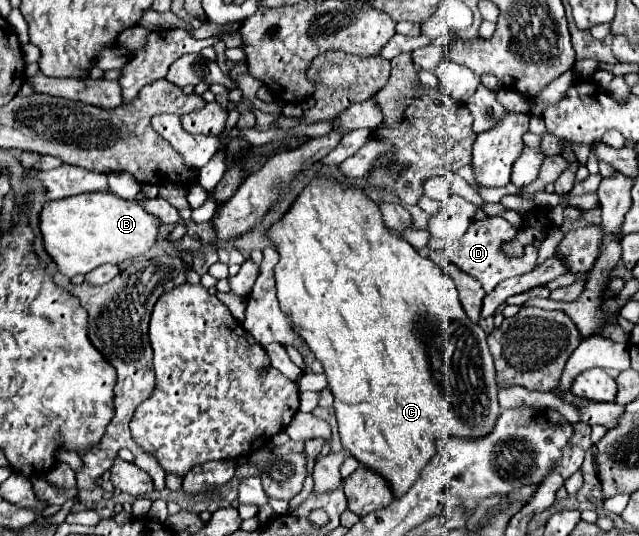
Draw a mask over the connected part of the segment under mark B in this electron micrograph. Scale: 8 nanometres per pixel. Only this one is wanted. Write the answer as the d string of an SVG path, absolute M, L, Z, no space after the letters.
M79 194L61 200L49 200L39 212L39 230L43 236L43 248L57 264L57 270L65 276L87 274L101 264L121 264L123 260L143 256L157 240L159 218L147 214L139 204L117 198L115 194Z

